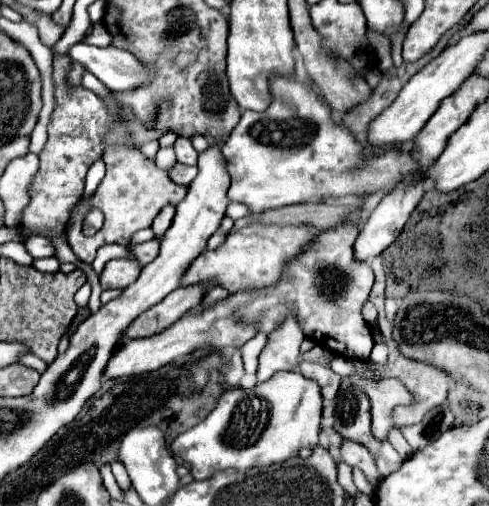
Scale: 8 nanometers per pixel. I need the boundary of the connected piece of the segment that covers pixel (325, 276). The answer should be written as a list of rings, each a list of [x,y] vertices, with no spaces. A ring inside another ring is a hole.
[[[352,223],[322,231],[310,245],[310,251],[290,263],[290,269],[284,271],[282,279],[274,287],[230,295],[224,301],[218,301],[218,307],[194,315],[186,313],[158,335],[122,343],[108,359],[102,377],[122,379],[150,373],[168,365],[176,357],[188,355],[190,351],[194,351],[194,347],[242,347],[258,331],[270,333],[272,329],[276,329],[288,315],[290,307],[298,309],[298,323],[302,325],[304,335],[314,343],[350,359],[368,359],[374,347],[374,339],[372,329],[364,321],[360,309],[368,301],[374,273],[370,271],[368,263],[354,261],[352,245],[356,237],[358,227]]]

